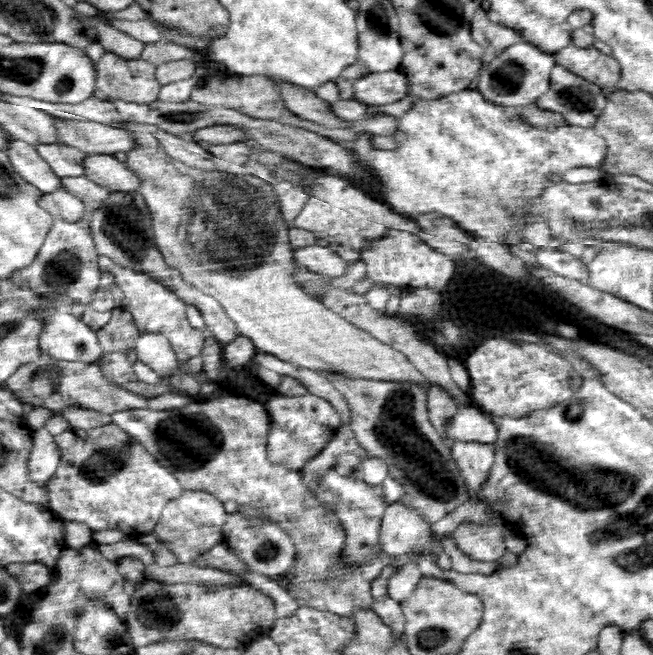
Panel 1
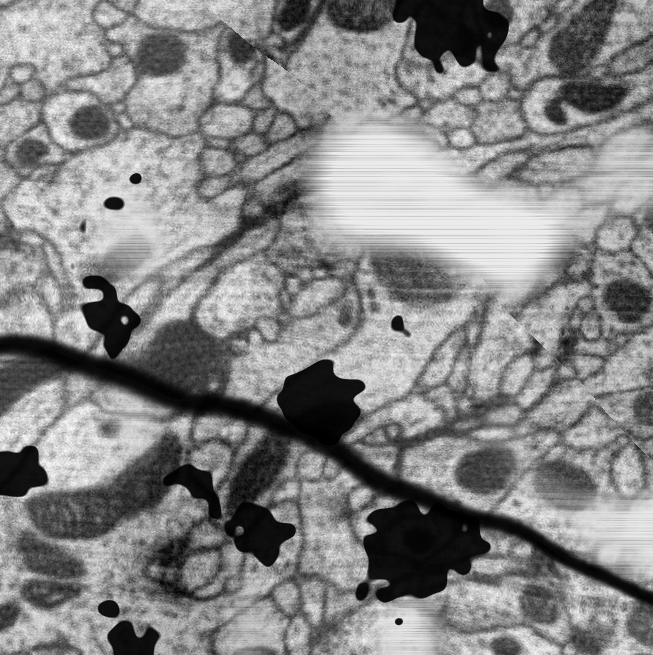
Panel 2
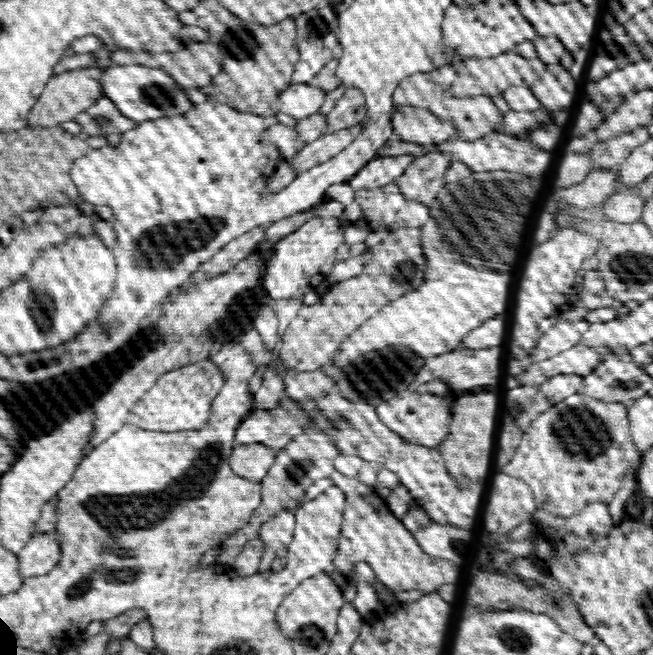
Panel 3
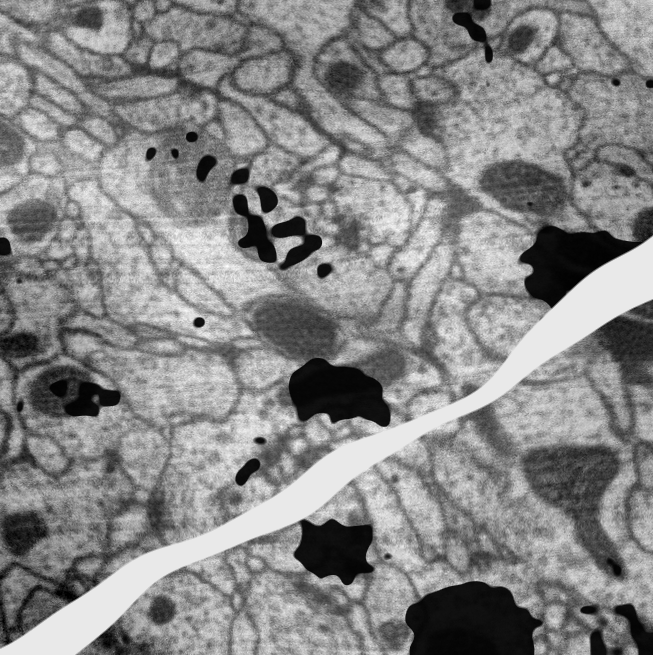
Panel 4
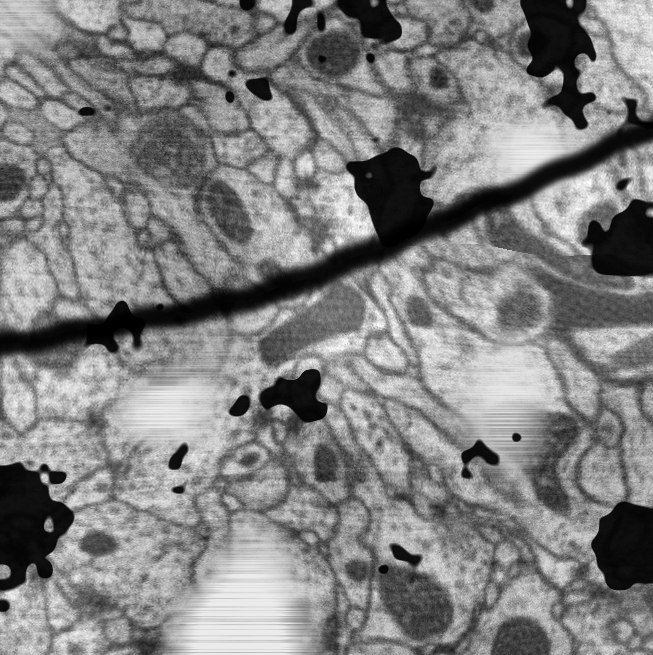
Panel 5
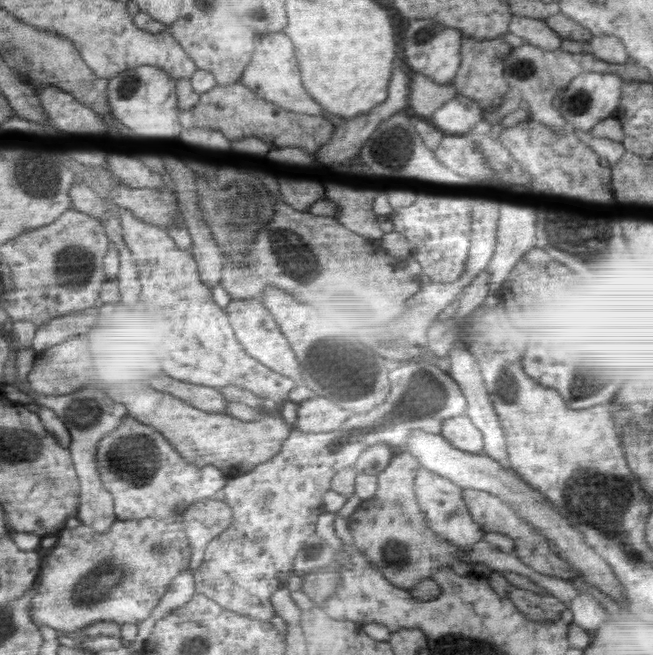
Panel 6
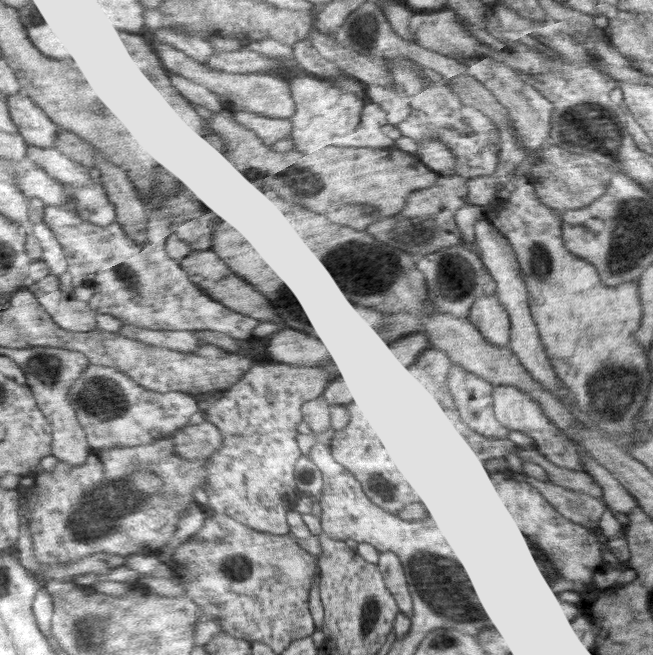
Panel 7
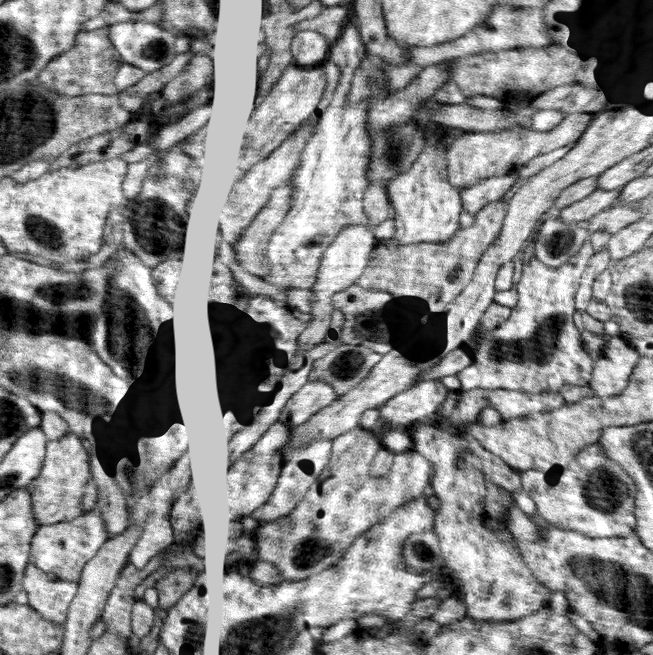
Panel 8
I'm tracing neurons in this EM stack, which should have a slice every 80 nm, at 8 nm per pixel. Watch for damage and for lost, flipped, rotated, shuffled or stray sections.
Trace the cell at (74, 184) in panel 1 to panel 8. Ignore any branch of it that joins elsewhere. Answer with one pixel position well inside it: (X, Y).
(594, 202)

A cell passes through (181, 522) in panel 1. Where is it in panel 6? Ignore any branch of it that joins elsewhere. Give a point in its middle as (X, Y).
(206, 519)

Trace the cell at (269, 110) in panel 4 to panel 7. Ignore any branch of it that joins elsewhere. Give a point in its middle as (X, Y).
(325, 125)

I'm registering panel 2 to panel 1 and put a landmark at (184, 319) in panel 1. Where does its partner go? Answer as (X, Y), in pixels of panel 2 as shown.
(484, 346)

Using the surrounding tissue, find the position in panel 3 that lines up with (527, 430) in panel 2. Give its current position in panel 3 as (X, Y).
(549, 378)

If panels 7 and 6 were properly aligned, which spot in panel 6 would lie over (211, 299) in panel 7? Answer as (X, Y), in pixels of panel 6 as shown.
(254, 355)

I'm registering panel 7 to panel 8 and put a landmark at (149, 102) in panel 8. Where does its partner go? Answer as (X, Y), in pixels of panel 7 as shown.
(587, 19)

